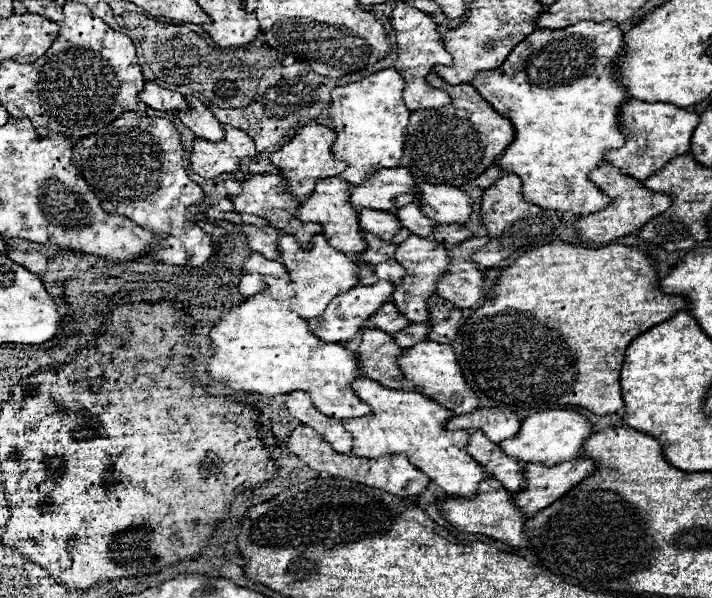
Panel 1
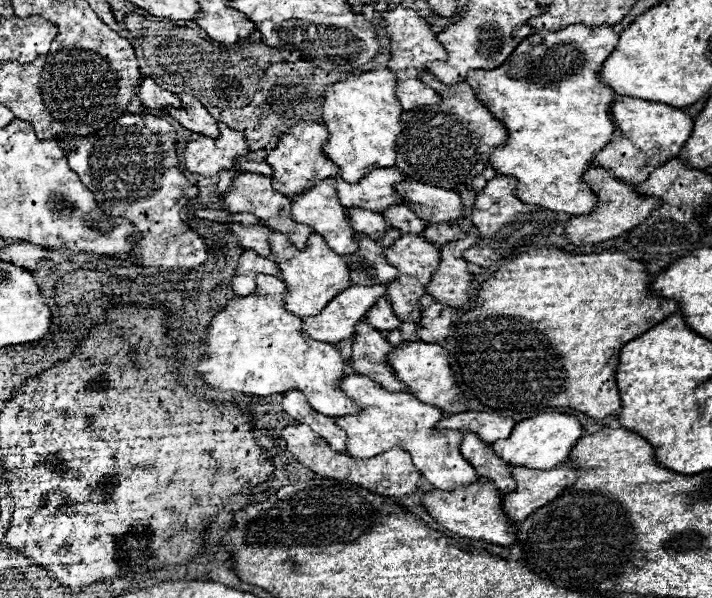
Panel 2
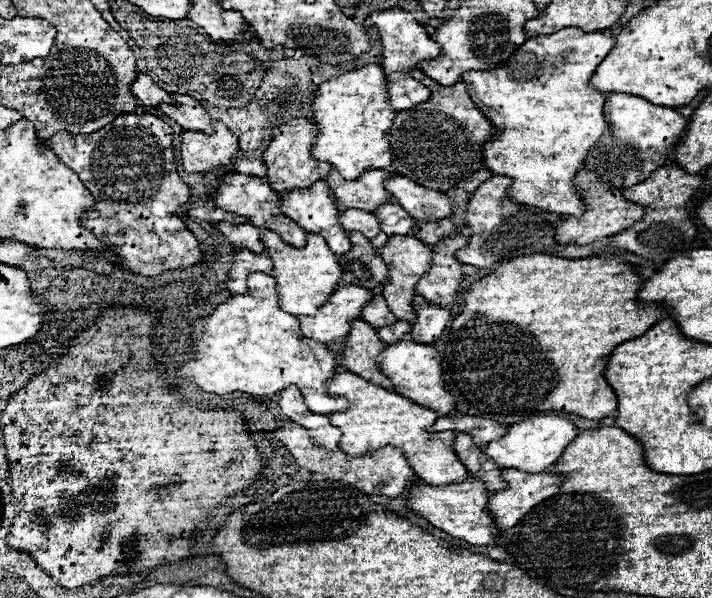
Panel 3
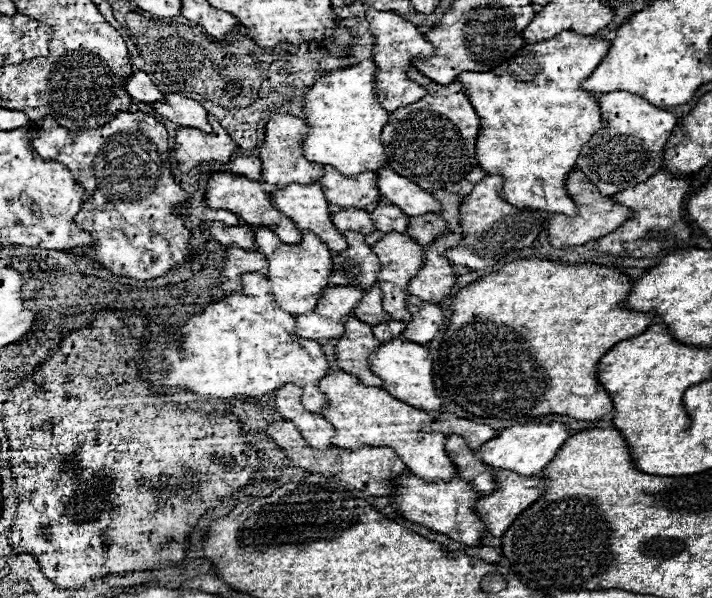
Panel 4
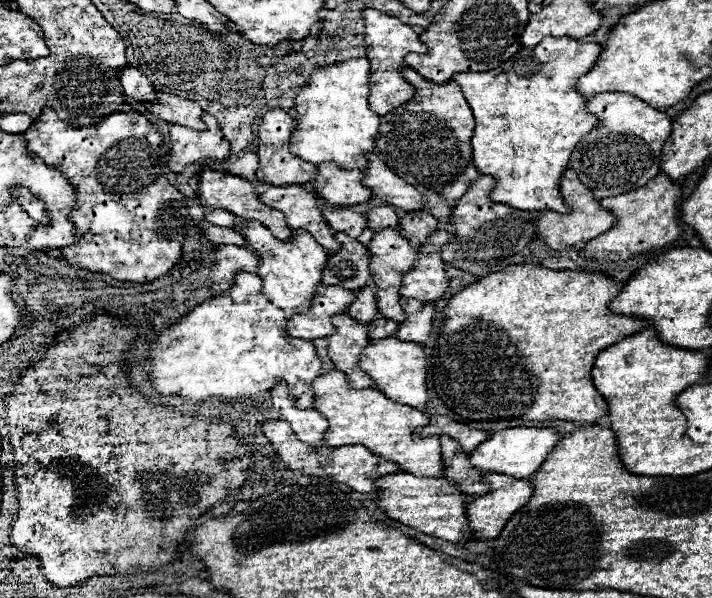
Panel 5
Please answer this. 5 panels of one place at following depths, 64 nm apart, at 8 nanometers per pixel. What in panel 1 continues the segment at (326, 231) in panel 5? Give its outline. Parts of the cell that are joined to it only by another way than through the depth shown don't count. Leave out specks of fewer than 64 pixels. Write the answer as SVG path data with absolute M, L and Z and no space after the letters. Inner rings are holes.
M326 178L320 180L314 188L314 192L304 198L296 210L296 218L302 222L314 222L314 224L322 224L322 234L326 236L328 244L332 248L336 248L338 252L344 254L356 254L356 252L364 252L366 250L366 242L362 238L362 230L356 224L356 208L352 204L348 204L348 192L350 192L350 184L336 178Z

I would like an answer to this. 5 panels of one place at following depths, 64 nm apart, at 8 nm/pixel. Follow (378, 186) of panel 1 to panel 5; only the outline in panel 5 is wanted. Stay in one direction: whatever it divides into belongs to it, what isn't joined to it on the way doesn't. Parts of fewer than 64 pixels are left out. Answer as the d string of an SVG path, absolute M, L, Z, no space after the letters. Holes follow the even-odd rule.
M324 162L318 164L318 176L310 182L310 186L334 206L354 206L364 204L372 198L372 190L362 186L362 172L344 170L336 164Z

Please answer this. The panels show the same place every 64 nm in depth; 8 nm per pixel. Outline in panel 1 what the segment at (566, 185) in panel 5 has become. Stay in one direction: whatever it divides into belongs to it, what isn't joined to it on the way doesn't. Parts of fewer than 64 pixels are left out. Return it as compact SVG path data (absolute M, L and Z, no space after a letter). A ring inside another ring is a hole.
M602 164L600 168L596 168L596 172L590 172L588 178L592 182L596 182L596 188L600 188L612 200L612 204L608 204L600 212L594 212L594 214L588 214L588 216L582 216L576 220L574 230L576 230L576 238L580 242L608 244L616 238L622 238L622 236L642 228L650 218L654 218L656 214L662 214L670 206L670 196L662 196L658 192L644 188L642 182L632 180L630 176L624 176L612 164Z

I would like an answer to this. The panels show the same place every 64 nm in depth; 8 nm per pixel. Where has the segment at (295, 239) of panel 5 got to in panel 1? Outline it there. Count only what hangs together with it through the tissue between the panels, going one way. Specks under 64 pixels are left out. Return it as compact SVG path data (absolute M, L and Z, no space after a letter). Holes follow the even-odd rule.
M322 234L314 236L310 240L310 244L312 244L310 250L302 250L298 246L298 242L294 240L294 236L280 236L278 238L278 252L280 252L278 260L288 270L290 282L294 286L294 298L290 300L290 308L304 320L320 316L334 296L344 294L358 284L356 264L348 256L344 256L342 252L330 248Z

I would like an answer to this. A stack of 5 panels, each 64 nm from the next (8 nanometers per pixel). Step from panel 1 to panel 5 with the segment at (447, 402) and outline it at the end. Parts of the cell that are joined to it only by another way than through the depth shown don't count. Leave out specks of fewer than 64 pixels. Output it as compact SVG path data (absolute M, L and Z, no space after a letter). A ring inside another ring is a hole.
M380 338L372 340L364 352L360 354L360 370L366 372L376 390L380 390L384 396L388 396L394 402L412 406L412 408L422 408L428 402L426 394L426 358L424 350L420 344L413 342L402 342L396 338Z

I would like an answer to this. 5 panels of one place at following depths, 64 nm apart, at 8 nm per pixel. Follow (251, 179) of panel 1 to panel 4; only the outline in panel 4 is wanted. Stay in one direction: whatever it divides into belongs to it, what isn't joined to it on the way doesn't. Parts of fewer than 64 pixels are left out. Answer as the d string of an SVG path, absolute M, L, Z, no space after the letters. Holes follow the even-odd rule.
M212 172L212 174L208 176L204 200L206 200L206 206L208 206L208 208L214 208L214 210L230 210L230 212L238 214L240 218L244 218L250 226L270 228L270 230L276 232L276 234L280 236L280 240L286 242L286 244L298 244L300 238L302 238L300 230L296 230L294 224L292 224L280 210L272 208L268 192L260 190L260 182L256 182L256 180L248 180L248 178L238 176L238 174Z

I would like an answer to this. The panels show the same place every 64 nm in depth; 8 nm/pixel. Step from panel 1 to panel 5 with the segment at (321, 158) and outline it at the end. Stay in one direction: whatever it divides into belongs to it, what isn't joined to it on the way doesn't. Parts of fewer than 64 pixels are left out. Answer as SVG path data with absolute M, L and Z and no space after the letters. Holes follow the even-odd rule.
M268 110L258 124L258 158L260 158L260 168L256 170L256 178L266 184L274 186L288 186L288 184L306 184L316 176L316 166L308 164L288 152L288 138L294 130L296 122L292 116L288 116L284 110Z

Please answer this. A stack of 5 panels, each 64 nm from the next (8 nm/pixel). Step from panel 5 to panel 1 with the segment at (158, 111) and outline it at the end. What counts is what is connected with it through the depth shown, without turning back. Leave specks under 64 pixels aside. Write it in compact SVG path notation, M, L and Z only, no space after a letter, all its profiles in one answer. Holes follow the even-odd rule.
M186 96L188 100L188 110L178 110L174 112L176 118L182 120L184 126L188 126L198 138L204 140L212 140L218 142L224 138L224 130L220 126L220 122L214 118L214 114L194 96Z

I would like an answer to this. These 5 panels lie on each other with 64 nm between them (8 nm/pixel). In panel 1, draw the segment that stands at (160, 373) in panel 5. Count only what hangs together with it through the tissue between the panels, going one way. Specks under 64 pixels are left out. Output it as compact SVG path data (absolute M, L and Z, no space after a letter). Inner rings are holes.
M264 276L262 280L266 284L264 292L246 298L240 306L222 314L218 324L214 324L214 330L210 330L208 340L214 354L206 360L206 370L212 380L224 382L234 390L264 396L304 390L322 414L338 420L372 416L368 404L356 400L350 388L350 382L360 376L350 352L346 352L340 344L316 340L316 336L308 332L306 320L290 310L292 284L288 280L272 276Z

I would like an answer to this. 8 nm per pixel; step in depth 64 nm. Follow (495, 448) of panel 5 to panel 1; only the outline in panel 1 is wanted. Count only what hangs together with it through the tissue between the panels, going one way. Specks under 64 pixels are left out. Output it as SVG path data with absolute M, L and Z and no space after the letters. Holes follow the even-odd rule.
M546 410L524 418L524 424L520 424L520 436L514 436L512 440L502 440L500 450L516 458L518 462L554 466L578 458L580 448L590 434L590 422L582 414L570 410Z

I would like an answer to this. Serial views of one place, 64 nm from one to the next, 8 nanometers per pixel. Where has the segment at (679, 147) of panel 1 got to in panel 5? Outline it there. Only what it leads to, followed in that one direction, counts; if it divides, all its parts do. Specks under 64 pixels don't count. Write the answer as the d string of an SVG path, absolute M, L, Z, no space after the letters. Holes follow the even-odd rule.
M602 92L592 96L588 100L588 112L596 116L596 130L602 132L590 132L580 140L568 168L594 192L596 200L634 192L660 174L662 144L672 130L670 116L624 92Z

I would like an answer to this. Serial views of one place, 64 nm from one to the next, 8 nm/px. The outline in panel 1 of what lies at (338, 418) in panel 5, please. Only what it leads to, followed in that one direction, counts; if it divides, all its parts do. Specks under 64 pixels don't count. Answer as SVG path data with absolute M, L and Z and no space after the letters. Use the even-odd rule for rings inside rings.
M358 376L352 382L352 390L364 404L372 408L372 416L364 416L364 420L346 420L342 426L354 436L352 454L358 458L380 458L388 452L406 454L408 460L422 470L436 486L440 486L446 494L472 498L478 490L478 482L488 478L484 468L466 454L468 432L452 432L444 430L444 424L454 416L450 410L444 410L438 402L420 396L418 392L404 390L388 390L378 382Z

